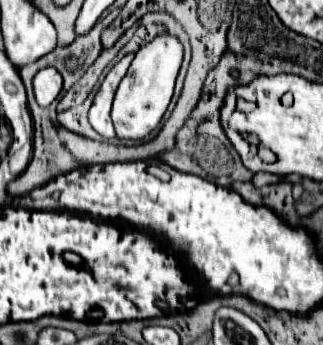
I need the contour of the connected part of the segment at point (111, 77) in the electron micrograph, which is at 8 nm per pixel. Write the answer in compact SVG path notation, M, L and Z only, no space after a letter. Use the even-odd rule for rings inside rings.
M130 52L122 60L118 60L112 66L112 70L106 74L98 94L94 96L94 102L92 102L92 108L90 108L90 124L104 138L114 138L116 136L112 120L110 120L110 108L112 108L116 88L118 88L120 80L124 78L124 74L126 74L132 60L134 60L134 52Z

